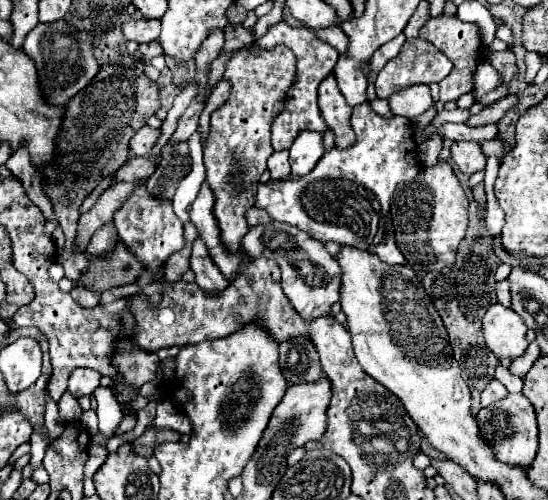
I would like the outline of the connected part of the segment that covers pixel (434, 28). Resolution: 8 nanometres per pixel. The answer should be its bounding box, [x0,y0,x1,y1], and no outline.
[419,16,481,102]

